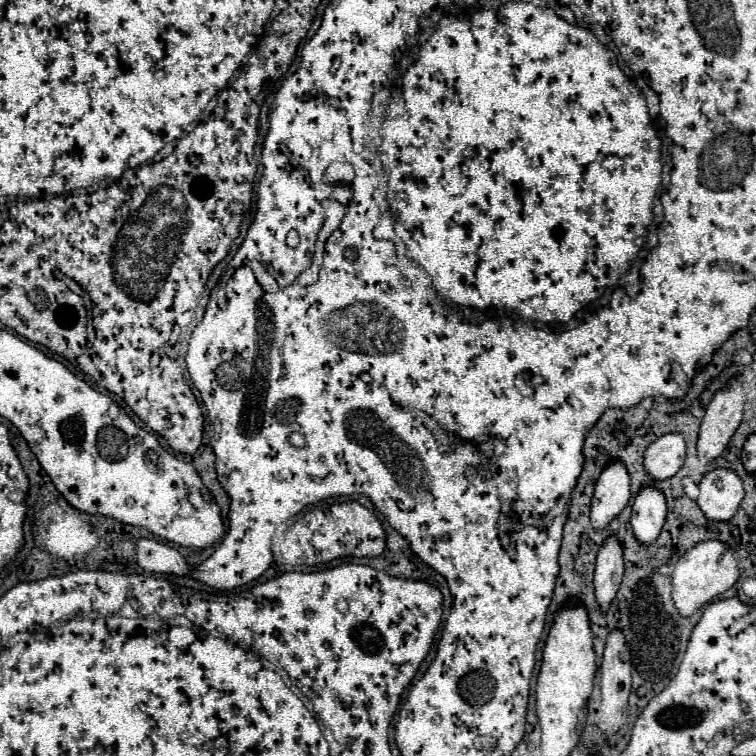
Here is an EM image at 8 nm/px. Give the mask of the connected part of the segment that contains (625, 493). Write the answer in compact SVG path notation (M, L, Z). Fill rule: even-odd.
M610 460L606 468L602 468L592 496L590 520L594 528L606 528L610 520L620 514L630 500L630 476L624 464L618 460Z

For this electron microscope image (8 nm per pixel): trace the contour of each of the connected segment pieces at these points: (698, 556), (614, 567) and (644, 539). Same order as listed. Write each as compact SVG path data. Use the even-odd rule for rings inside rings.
M720 540L698 542L684 556L680 556L678 562L674 564L674 572L672 572L674 604L682 616L690 616L700 606L704 606L708 600L732 588L738 578L740 578L740 566L728 544Z
M610 534L596 556L596 572L594 572L594 590L600 608L606 612L612 598L616 596L624 574L624 556L622 546L616 534Z
M644 486L632 504L632 528L642 544L652 544L666 520L666 498L660 488Z

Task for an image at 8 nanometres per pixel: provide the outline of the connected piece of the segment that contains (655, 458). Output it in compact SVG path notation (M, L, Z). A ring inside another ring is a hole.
M670 432L652 442L644 454L644 468L652 478L664 480L672 478L686 458L686 438L684 434Z

